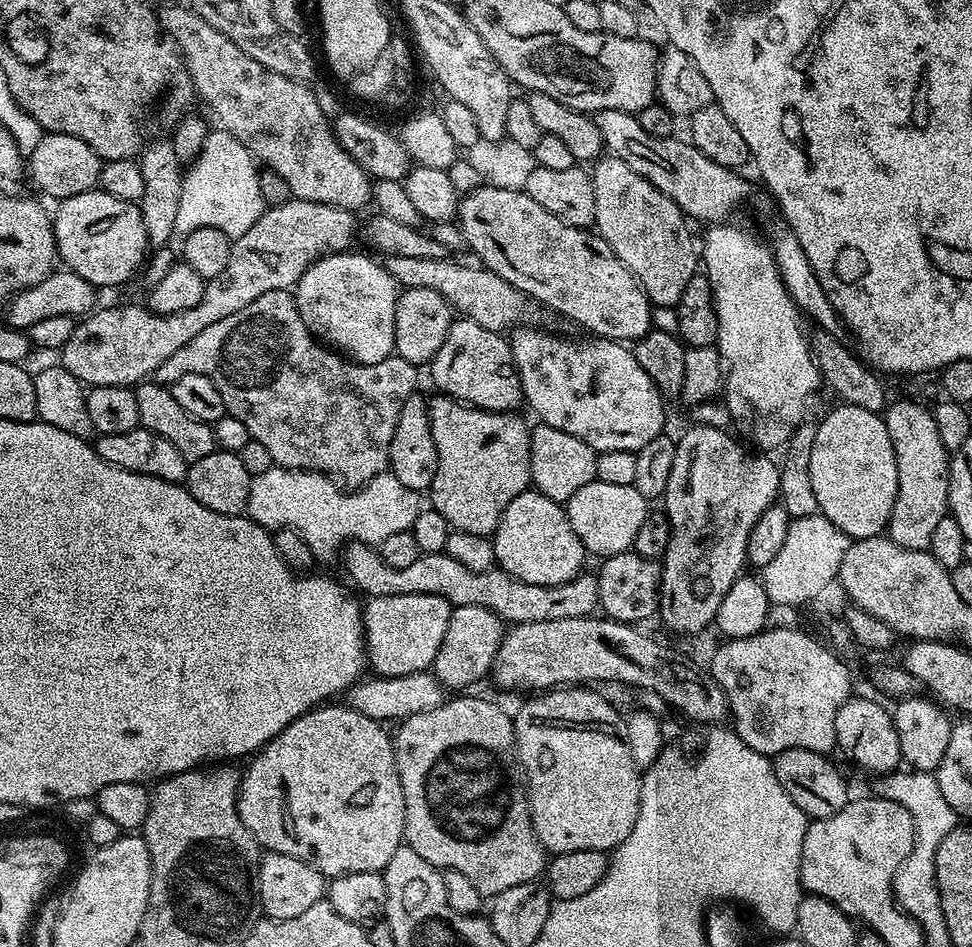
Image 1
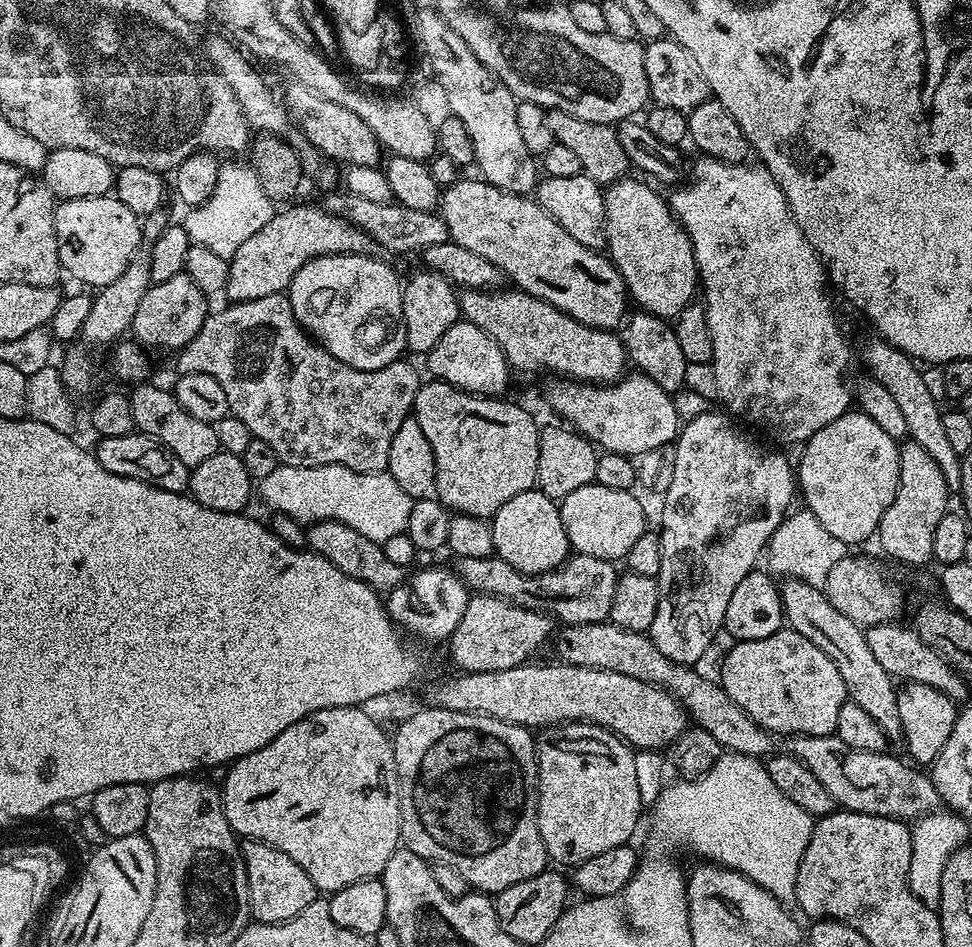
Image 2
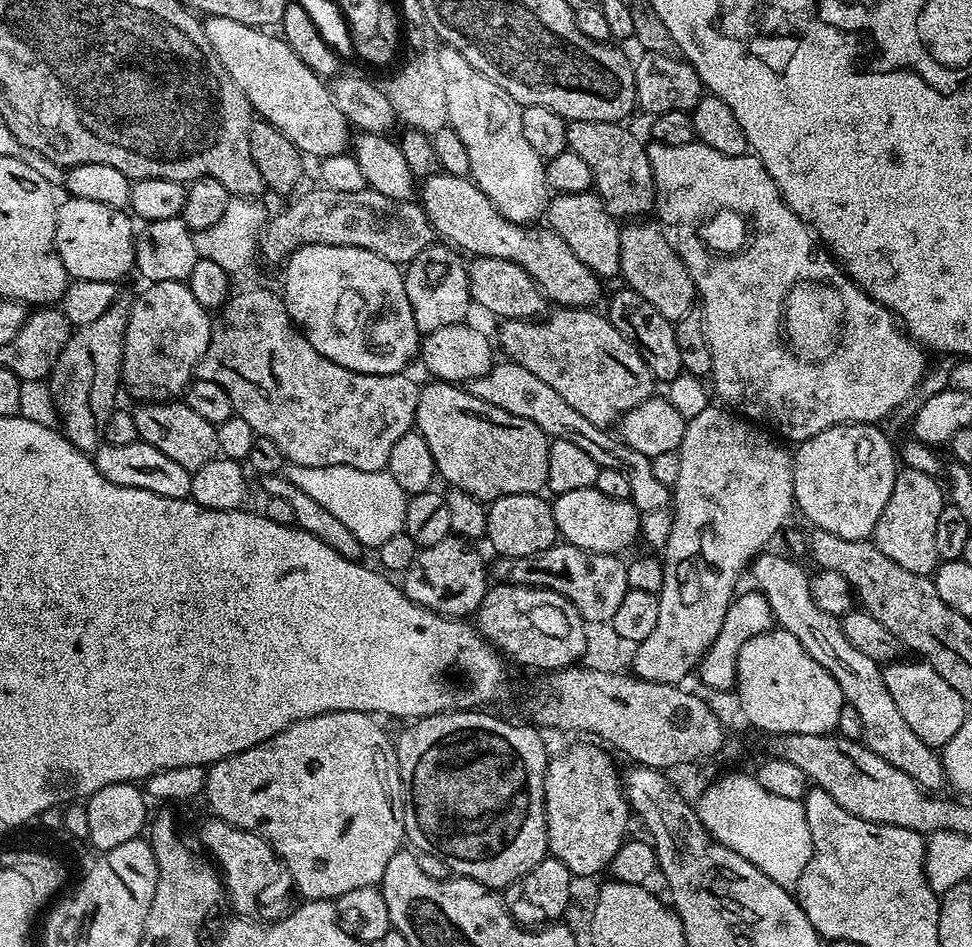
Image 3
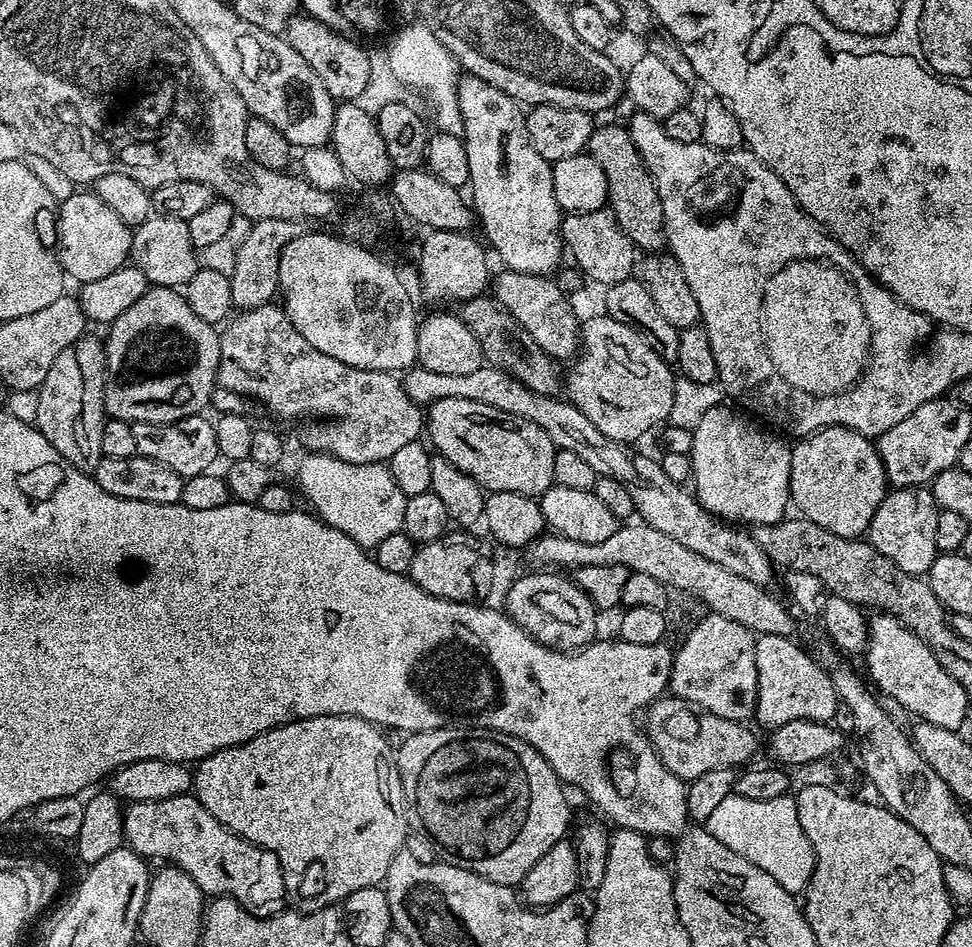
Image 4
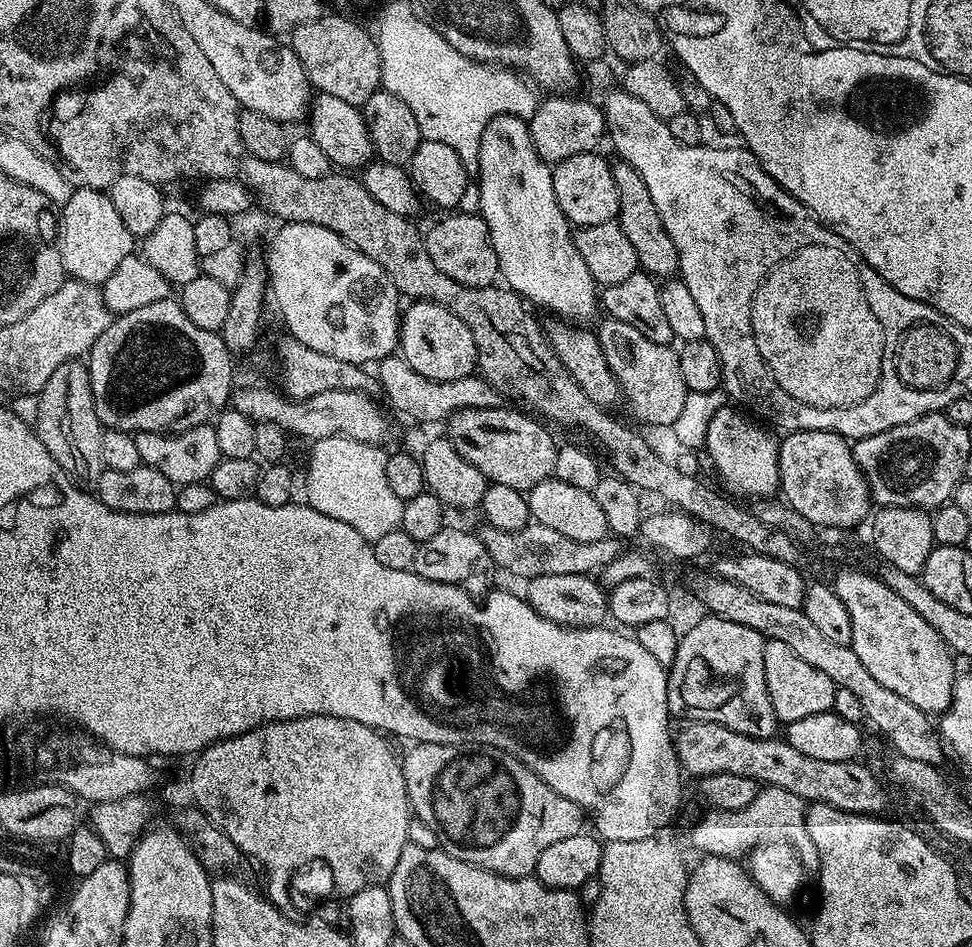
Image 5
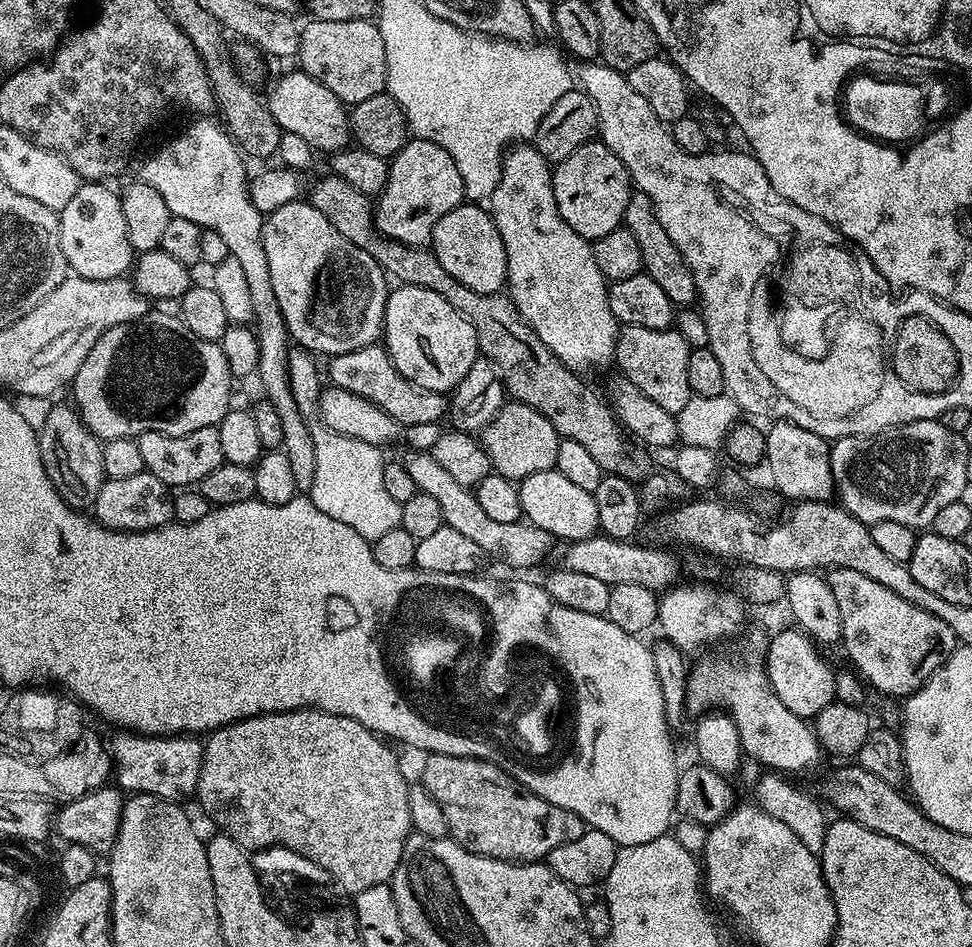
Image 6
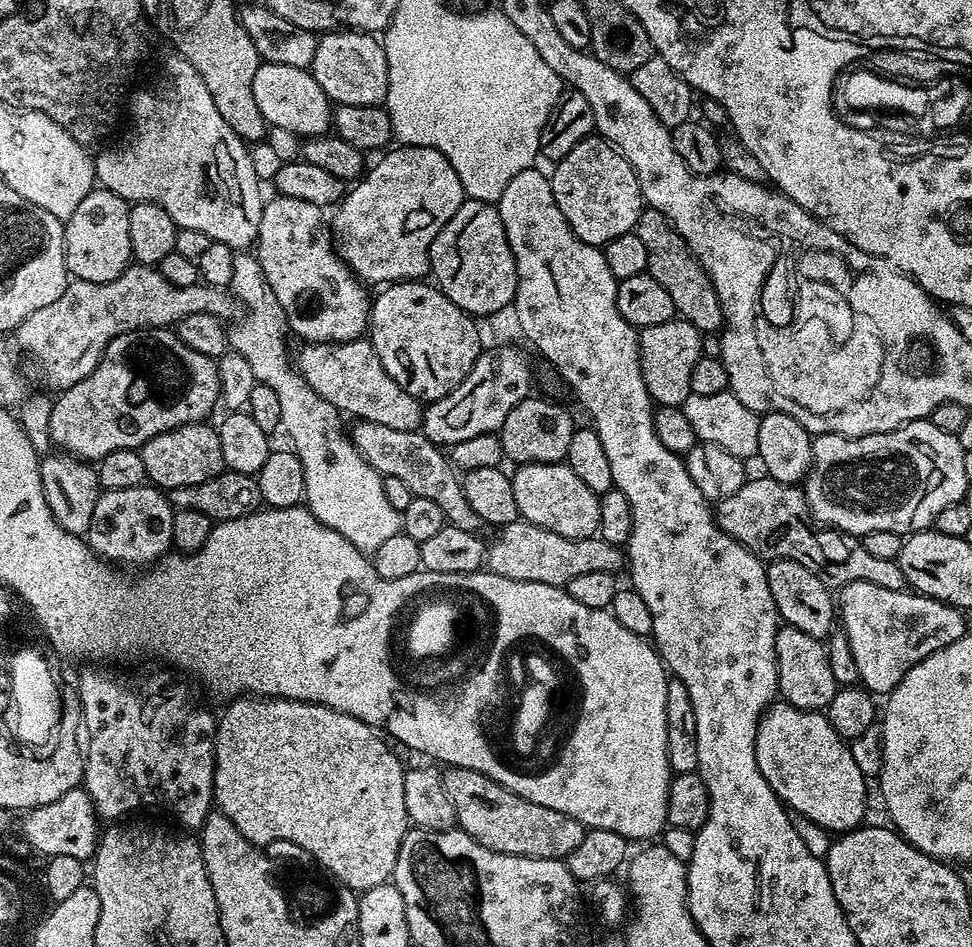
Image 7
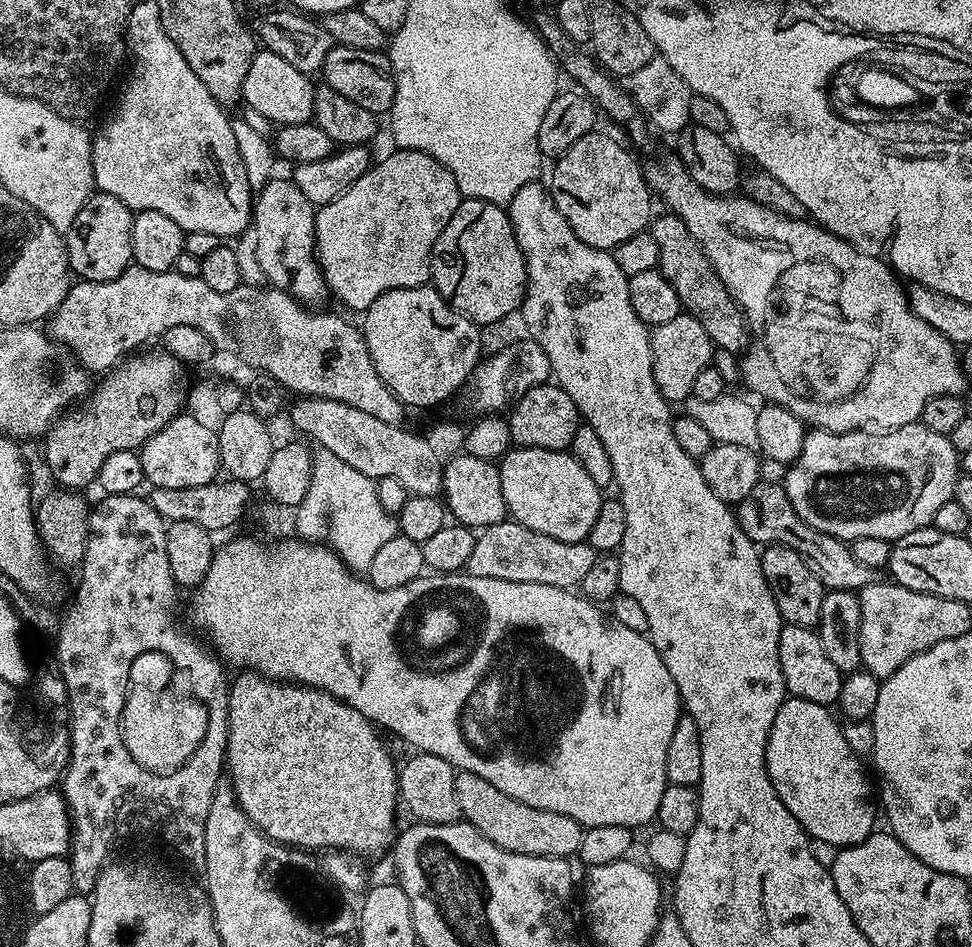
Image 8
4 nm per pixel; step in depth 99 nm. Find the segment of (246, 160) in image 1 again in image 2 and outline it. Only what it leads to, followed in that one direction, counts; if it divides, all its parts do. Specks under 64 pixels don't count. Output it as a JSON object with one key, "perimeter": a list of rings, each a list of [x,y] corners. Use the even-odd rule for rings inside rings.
{"perimeter":[[[221,163],[218,182],[214,186],[214,194],[205,204],[200,204],[197,208],[187,209],[188,217],[182,220],[186,234],[192,244],[206,246],[214,250],[214,254],[222,254],[231,257],[274,214],[274,202],[262,190],[262,182],[254,174],[254,170],[247,163],[227,164]]]}

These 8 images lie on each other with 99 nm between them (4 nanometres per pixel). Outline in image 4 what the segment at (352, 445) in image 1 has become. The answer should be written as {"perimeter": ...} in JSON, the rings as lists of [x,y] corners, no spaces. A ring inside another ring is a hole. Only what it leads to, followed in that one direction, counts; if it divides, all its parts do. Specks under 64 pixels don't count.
{"perimeter":[[[276,302],[237,311],[223,325],[216,378],[220,386],[256,399],[284,420],[325,416],[325,424],[309,426],[307,447],[344,462],[384,464],[401,446],[420,440],[426,428],[421,405],[406,394],[399,375],[346,366],[314,350]]]}

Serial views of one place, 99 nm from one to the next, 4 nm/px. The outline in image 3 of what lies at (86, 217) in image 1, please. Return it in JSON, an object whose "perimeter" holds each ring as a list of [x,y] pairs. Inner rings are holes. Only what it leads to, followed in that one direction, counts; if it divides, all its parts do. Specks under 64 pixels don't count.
{"perimeter":[[[86,198],[65,199],[56,209],[56,252],[72,280],[120,282],[136,263],[134,220],[123,208],[102,206]]]}

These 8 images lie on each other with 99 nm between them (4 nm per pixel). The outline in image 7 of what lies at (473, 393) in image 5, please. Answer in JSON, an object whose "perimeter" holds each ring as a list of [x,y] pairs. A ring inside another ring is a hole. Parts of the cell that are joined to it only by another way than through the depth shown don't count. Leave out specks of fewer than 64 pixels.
{"perimeter":[[[371,339],[346,340],[343,344],[308,342],[303,347],[300,357],[295,357],[295,367],[306,383],[340,413],[349,412],[356,420],[378,422],[378,426],[390,426],[390,430],[415,432],[424,423],[425,405],[386,374]]]}

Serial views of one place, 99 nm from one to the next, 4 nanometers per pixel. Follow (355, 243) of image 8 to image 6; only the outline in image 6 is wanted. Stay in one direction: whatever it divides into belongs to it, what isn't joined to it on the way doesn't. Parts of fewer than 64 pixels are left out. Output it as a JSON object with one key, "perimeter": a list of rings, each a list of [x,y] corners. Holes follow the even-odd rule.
{"perimeter":[[[412,138],[396,156],[391,157],[388,181],[374,204],[376,228],[381,236],[410,248],[419,248],[431,241],[438,218],[450,214],[450,210],[465,200],[462,174],[458,174],[454,158],[434,142]]]}

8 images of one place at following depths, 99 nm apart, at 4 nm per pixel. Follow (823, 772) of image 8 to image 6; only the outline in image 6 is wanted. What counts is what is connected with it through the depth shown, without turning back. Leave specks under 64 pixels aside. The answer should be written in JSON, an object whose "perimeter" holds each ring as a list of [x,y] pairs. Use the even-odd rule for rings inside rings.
{"perimeter":[[[708,656],[697,664],[691,665],[686,686],[686,706],[689,713],[708,714],[713,710],[723,710],[731,716],[734,726],[738,726],[740,746],[745,757],[757,760],[765,764],[765,769],[775,770],[780,774],[792,774],[788,772],[804,772],[807,768],[816,768],[820,764],[822,747],[816,735],[816,729],[807,719],[790,714],[786,706],[774,694],[774,690],[768,681],[766,664],[763,659],[752,656],[749,660],[732,660],[728,656]]]}

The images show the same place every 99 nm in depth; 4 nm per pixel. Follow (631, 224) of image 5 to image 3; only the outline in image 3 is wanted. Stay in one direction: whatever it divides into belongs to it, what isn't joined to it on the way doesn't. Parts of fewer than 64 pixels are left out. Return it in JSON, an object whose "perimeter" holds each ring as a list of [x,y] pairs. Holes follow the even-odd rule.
{"perimeter":[[[573,120],[568,126],[568,148],[590,166],[592,188],[606,202],[606,210],[617,218],[644,218],[657,207],[656,183],[645,141],[640,141],[620,122]]]}

